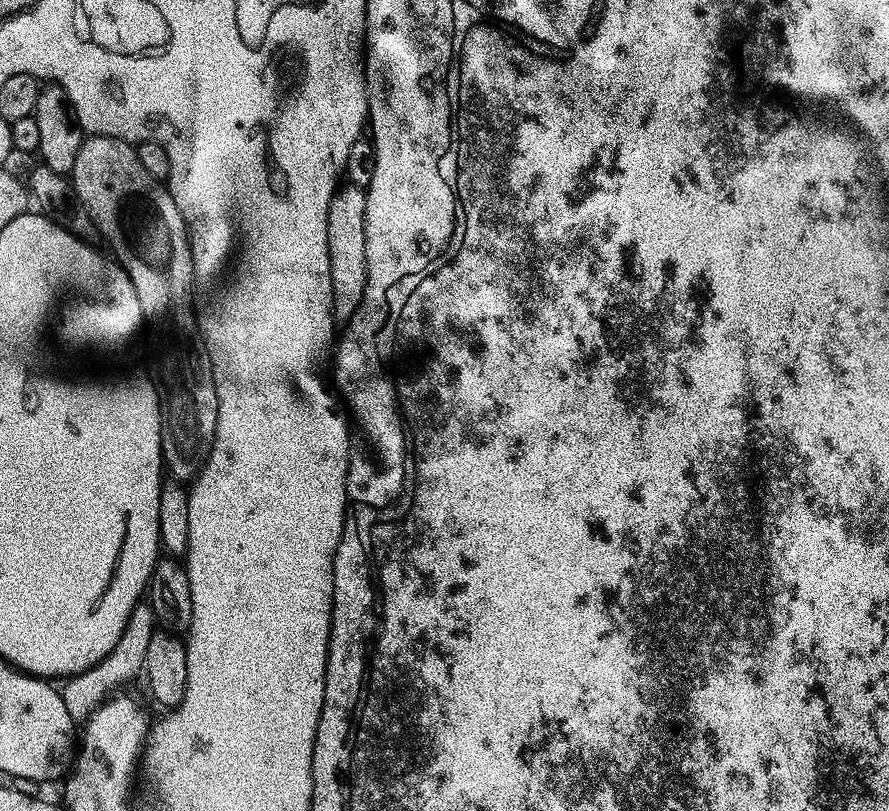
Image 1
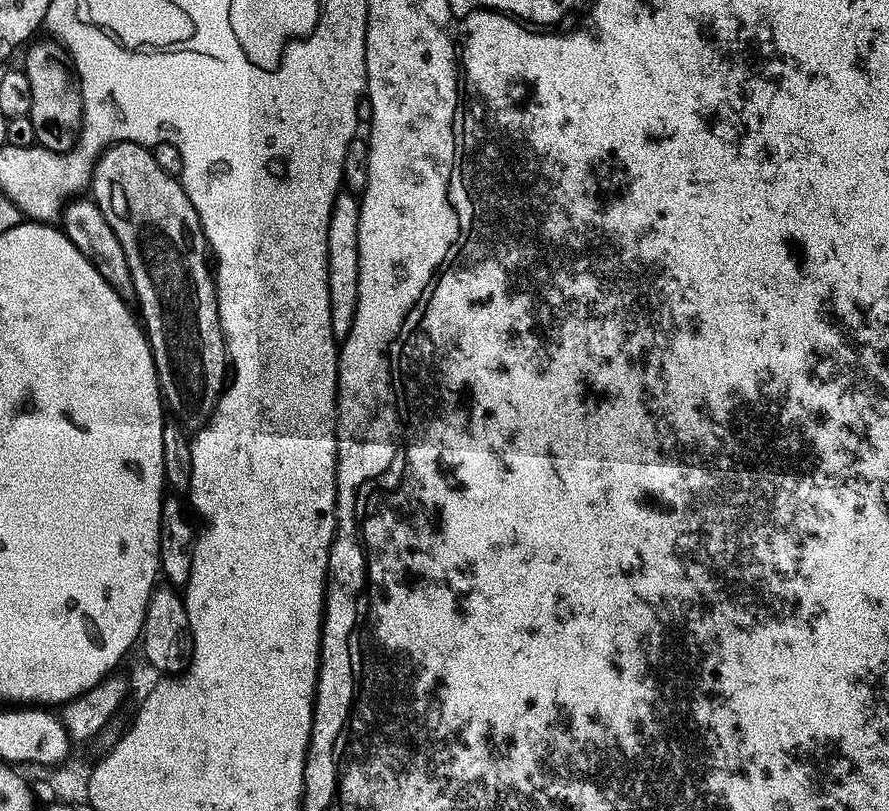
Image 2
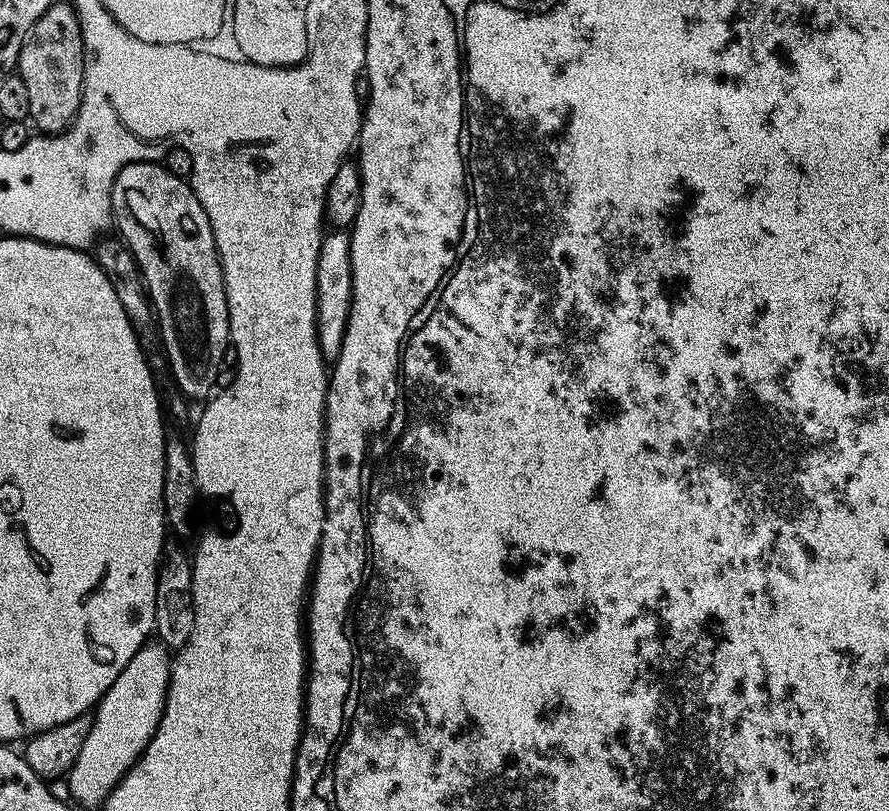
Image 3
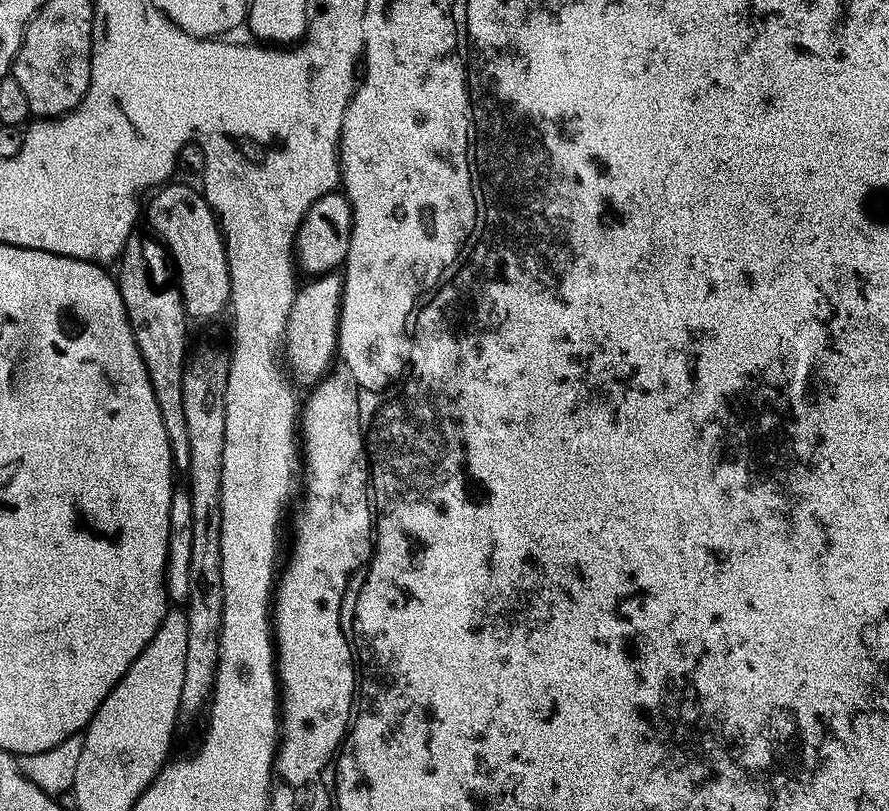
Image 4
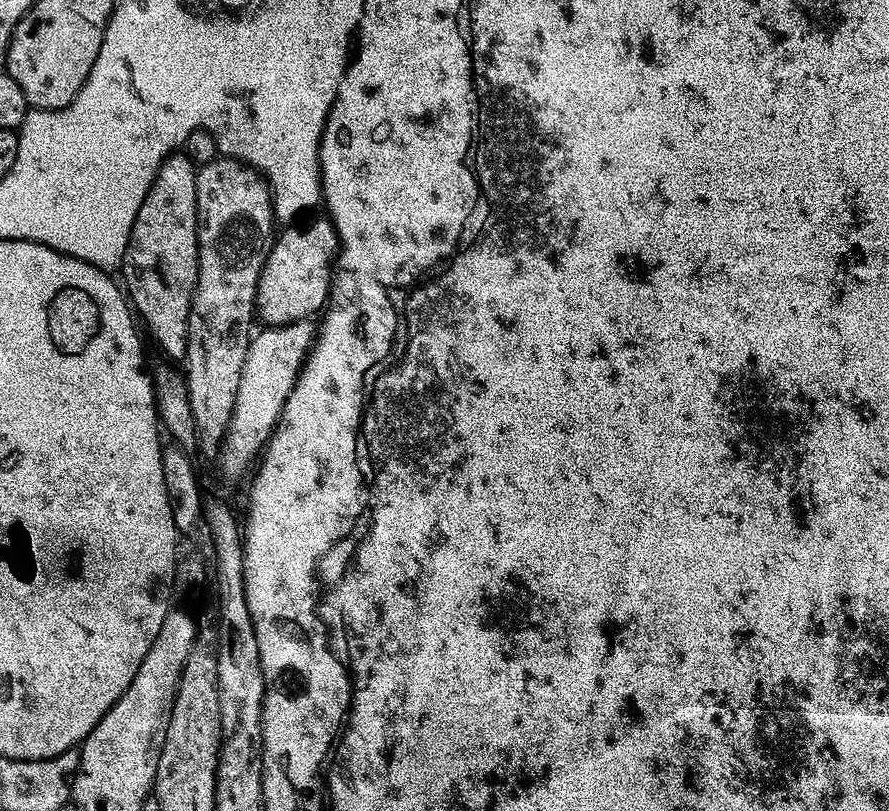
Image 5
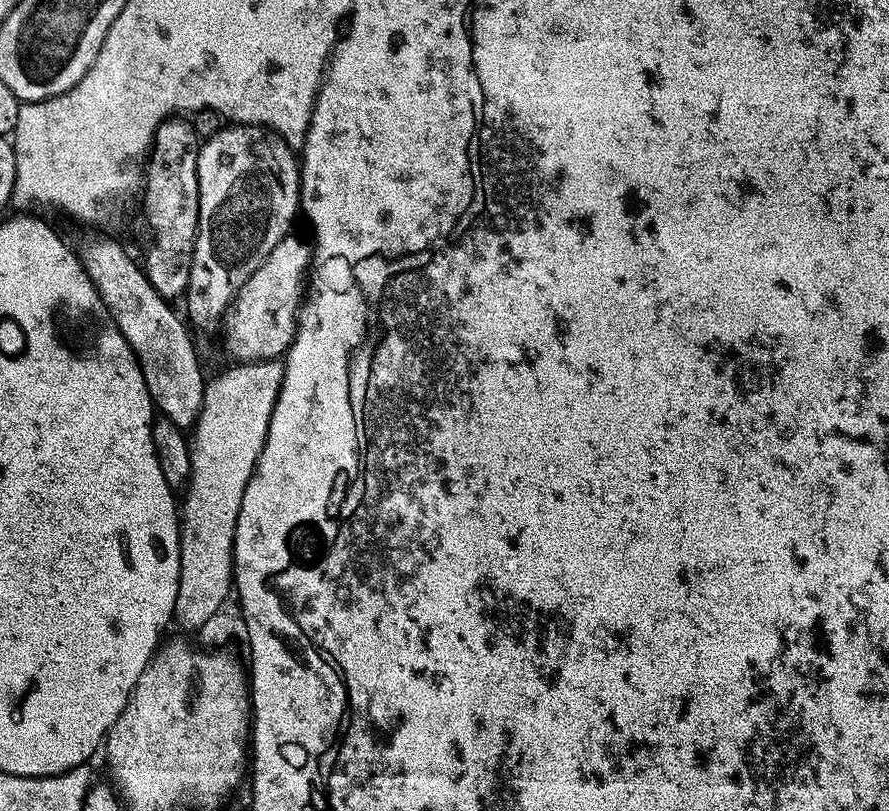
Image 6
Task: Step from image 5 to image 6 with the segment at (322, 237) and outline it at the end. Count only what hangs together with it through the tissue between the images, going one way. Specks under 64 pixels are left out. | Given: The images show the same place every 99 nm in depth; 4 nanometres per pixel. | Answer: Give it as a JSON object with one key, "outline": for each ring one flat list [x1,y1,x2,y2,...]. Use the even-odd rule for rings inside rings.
{"outline":[[290,234,277,246,274,254,252,275,250,282,236,295,222,325,224,344,233,361,255,364,257,360,283,357,296,341,300,309,306,296,314,248,311,243]]}

